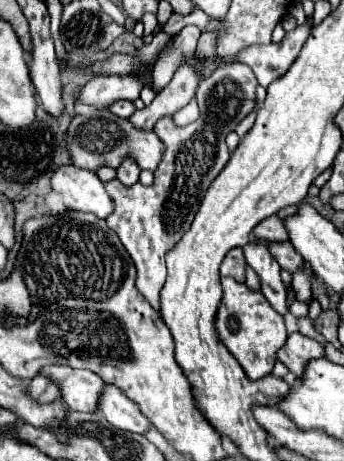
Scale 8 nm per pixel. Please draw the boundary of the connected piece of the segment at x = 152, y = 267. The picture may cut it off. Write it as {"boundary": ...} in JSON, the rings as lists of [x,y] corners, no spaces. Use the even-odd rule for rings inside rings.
{"boundary":[[[221,65],[211,77],[199,83],[197,95],[201,117],[195,123],[179,127],[173,123],[173,116],[165,116],[153,127],[167,147],[163,161],[155,171],[155,183],[151,187],[141,183],[125,187],[117,179],[105,183],[109,197],[115,201],[115,211],[107,217],[107,225],[119,235],[123,247],[131,255],[137,269],[135,287],[141,289],[141,295],[155,311],[159,311],[159,293],[167,275],[165,253],[171,251],[191,227],[203,193],[229,161],[225,137],[255,109],[255,87],[257,79],[247,65]]]}

